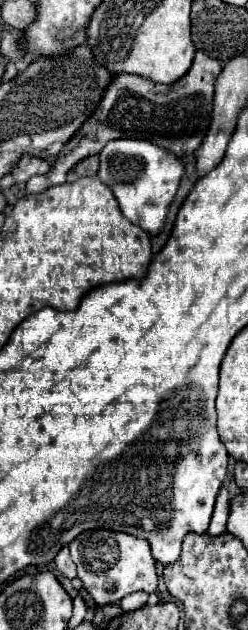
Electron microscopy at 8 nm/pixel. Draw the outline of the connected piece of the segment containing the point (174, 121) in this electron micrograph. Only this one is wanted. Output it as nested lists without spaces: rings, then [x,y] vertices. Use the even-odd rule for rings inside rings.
[[[196,52],[190,72],[176,84],[166,86],[162,90],[158,90],[158,86],[152,80],[146,80],[144,76],[118,74],[106,90],[102,104],[98,106],[94,116],[78,130],[74,140],[64,146],[50,172],[44,176],[34,176],[26,182],[26,194],[38,194],[50,186],[64,184],[66,174],[74,164],[92,154],[98,154],[110,140],[118,138],[148,140],[176,152],[178,156],[192,154],[202,144],[210,126],[214,80],[220,70],[222,66],[218,60],[206,56],[204,52]]]

